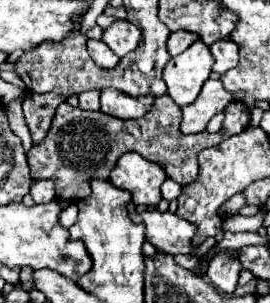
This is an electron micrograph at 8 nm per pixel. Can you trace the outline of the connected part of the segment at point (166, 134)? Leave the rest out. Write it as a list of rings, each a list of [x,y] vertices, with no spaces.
[[[168,94],[156,98],[148,114],[144,114],[140,120],[120,120],[100,110],[88,112],[88,110],[72,108],[70,104],[64,102],[56,108],[46,140],[32,146],[28,154],[30,176],[34,182],[52,180],[56,186],[56,200],[78,202],[92,194],[90,182],[94,178],[108,180],[110,170],[114,168],[116,160],[122,154],[138,152],[146,160],[162,166],[168,178],[176,180],[178,184],[190,184],[196,180],[196,174],[198,174],[198,160],[196,160],[198,154],[204,148],[220,144],[228,136],[240,134],[250,124],[250,110],[244,108],[244,104],[238,104],[238,100],[230,102],[224,114],[226,114],[226,120],[218,134],[200,132],[200,134],[186,136],[178,128],[182,120],[182,112],[180,108],[176,108],[176,104],[172,104],[172,98]]]

